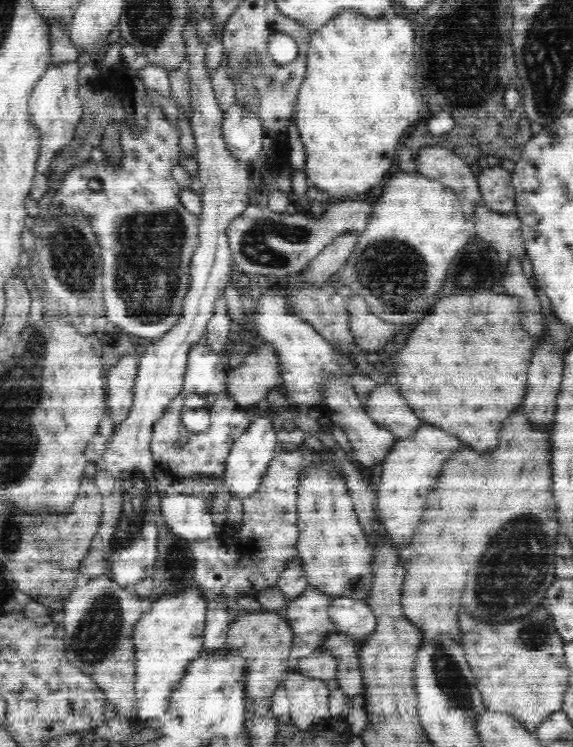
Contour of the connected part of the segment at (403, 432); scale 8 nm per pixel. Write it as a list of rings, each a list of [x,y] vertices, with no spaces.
[[[379,383],[366,397],[363,408],[376,424],[386,427],[397,439],[413,435],[422,424],[402,394],[388,384]]]

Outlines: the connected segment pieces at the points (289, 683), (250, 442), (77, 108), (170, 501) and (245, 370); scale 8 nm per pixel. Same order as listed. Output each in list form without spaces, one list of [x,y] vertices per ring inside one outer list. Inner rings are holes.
[[[290,672],[283,687],[288,694],[292,722],[302,731],[332,715],[328,706],[329,690],[326,682]]]
[[[258,414],[252,424],[244,430],[242,436],[234,441],[227,458],[227,467],[223,476],[225,482],[225,493],[236,496],[242,500],[250,497],[251,493],[258,492],[259,482],[262,481],[263,473],[270,466],[270,460],[274,458],[276,451],[276,433],[272,428],[270,416]]]
[[[68,61],[60,66],[50,66],[46,73],[38,80],[30,96],[27,108],[30,112],[30,123],[34,123],[39,132],[41,145],[35,171],[46,175],[51,160],[66,144],[73,140],[77,124],[83,114],[83,101],[79,97],[78,74],[80,66],[77,61]]]
[[[195,494],[161,496],[161,515],[168,531],[194,543],[214,534],[213,514],[209,506]]]
[[[262,342],[260,348],[248,353],[242,365],[230,368],[228,372],[228,382],[226,382],[226,393],[228,397],[241,408],[251,408],[264,404],[266,396],[272,388],[275,388],[282,376],[282,369],[278,363],[279,355],[268,343]]]

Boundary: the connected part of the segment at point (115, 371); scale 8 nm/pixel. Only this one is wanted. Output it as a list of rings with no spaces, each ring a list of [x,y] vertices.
[[[128,354],[120,358],[120,362],[115,364],[107,375],[108,398],[106,402],[108,402],[108,414],[114,420],[115,425],[124,420],[127,412],[130,412],[139,357],[139,354],[136,356]]]

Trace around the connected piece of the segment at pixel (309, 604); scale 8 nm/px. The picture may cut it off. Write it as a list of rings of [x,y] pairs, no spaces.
[[[309,585],[302,594],[287,603],[283,615],[293,632],[290,657],[300,659],[310,656],[324,640],[326,633],[336,631],[328,615],[331,602],[331,597]]]

